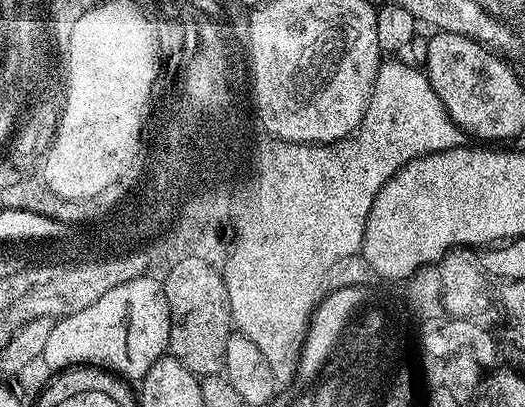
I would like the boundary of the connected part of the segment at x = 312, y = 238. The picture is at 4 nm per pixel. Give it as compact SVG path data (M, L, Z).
M396 60L380 63L360 129L338 142L327 143L330 154L324 154L324 162L300 162L300 158L304 158L304 150L290 148L268 150L268 154L264 154L260 218L244 230L244 238L240 240L229 266L228 283L233 290L234 307L239 308L232 318L246 322L249 337L256 341L264 356L268 357L268 362L272 363L277 387L291 387L292 378L299 368L304 319L308 316L308 306L312 306L312 294L316 294L316 278L320 278L320 274L324 274L324 270L328 270L336 259L356 251L358 244L362 244L362 231L374 204L374 196L378 196L380 189L410 160L465 145L464 131L453 124L442 100L438 100L427 73L423 69L415 70L404 62L392 61Z

